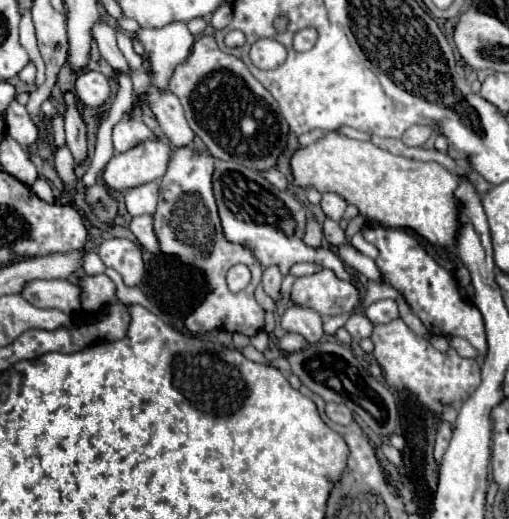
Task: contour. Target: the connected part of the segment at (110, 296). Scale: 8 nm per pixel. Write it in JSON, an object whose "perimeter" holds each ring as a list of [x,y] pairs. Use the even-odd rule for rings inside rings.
{"perimeter":[[[96,274],[96,276],[82,276],[78,280],[80,286],[80,302],[84,310],[98,310],[106,302],[116,302],[116,288],[112,280],[106,274]]]}

